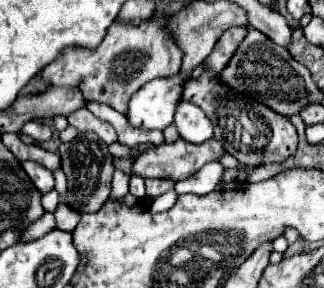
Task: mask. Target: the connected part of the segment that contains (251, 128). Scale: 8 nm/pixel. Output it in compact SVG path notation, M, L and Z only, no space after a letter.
M205 71L199 79L191 79L191 81L185 83L183 99L199 105L205 111L207 119L211 119L211 123L215 127L215 137L223 143L227 153L235 155L241 161L241 165L259 167L259 165L265 165L265 163L281 163L283 159L293 155L295 149L297 149L297 129L291 125L291 121L287 117L281 117L279 113L275 113L275 111L271 111L269 107L263 107L263 105L243 103L243 101L249 101L249 99L243 99L241 95L235 95L233 91L227 91L225 85L221 85L217 81L217 75L209 73L209 71Z

